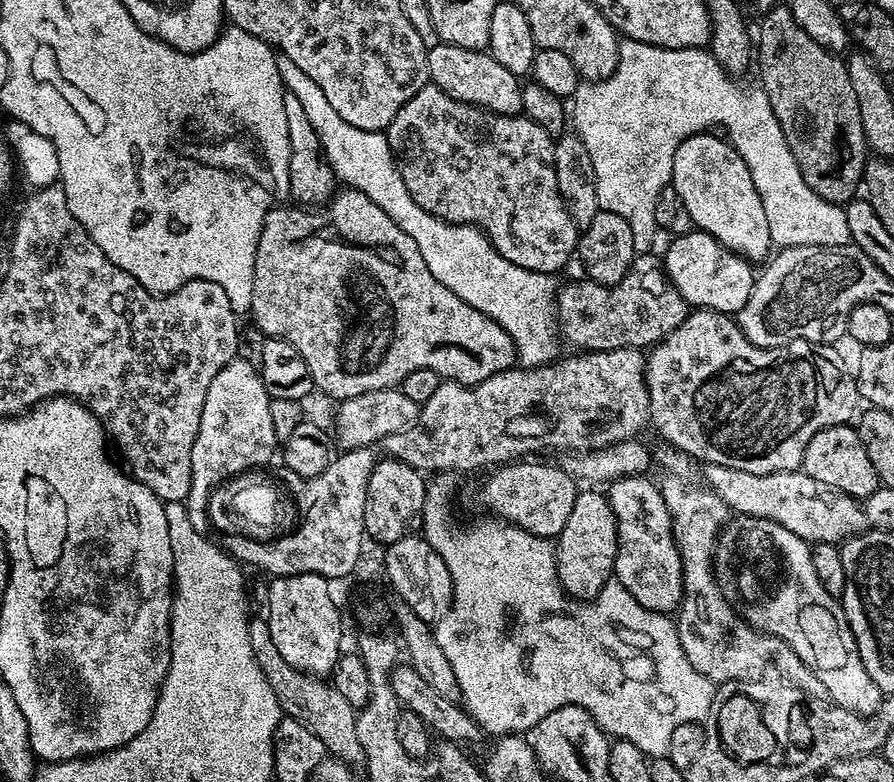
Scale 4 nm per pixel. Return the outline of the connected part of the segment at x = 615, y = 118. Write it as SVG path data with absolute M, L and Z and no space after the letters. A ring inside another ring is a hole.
M621 39L614 74L605 80L581 82L570 97L570 124L582 142L586 142L586 151L594 161L600 210L626 218L626 222L630 222L630 234L634 234L637 253L647 253L658 235L654 205L658 203L658 194L662 194L662 185L672 175L678 146L682 146L686 138L716 130L721 124L729 132L732 147L742 162L746 162L750 178L754 178L758 198L762 198L762 210L766 210L773 245L793 248L849 243L844 208L826 202L806 186L763 88L753 87L753 92L745 96L736 88L723 92L732 80L711 51L704 48L663 48ZM619 148L622 183L636 188L647 172L656 172L656 176L644 180L645 186L652 188L645 196L640 192L633 196L624 192L620 200L616 200L616 160L612 155Z

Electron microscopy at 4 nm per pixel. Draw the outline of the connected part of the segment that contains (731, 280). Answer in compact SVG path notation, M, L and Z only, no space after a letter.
M699 230L672 236L669 241L668 249L662 252L664 271L685 302L693 309L709 308L715 312L739 314L742 306L746 306L746 298L750 298L753 265L738 253L723 248L710 234Z

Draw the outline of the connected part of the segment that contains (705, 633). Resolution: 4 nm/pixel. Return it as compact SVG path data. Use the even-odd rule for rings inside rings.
M671 454L664 460L670 471L659 477L660 493L672 519L674 542L680 551L684 593L674 616L676 633L690 658L693 672L710 678L719 686L739 680L759 680L768 667L777 672L793 688L801 688L813 700L824 700L828 691L808 667L782 642L782 638L759 632L748 625L739 611L720 591L717 577L713 572L716 541L730 519L730 509L718 498L718 494L704 483L701 473L696 472L693 461L683 454Z

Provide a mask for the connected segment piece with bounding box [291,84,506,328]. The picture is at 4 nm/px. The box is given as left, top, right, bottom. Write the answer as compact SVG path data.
M312 84L308 88L291 89L294 98L302 102L302 110L310 117L310 126L314 126L314 134L320 139L320 151L328 159L328 165L336 174L341 185L357 188L378 210L386 210L390 218L398 226L398 230L406 230L410 238L414 238L414 246L426 261L426 266L446 290L454 290L462 302L474 306L482 314L486 314L498 326L504 328L504 263L506 258L494 250L487 236L479 228L471 224L448 224L439 220L434 214L422 210L414 198L410 198L410 190L406 190L406 182L402 182L402 174L396 165L396 159L388 145L384 132L358 130L358 126L350 126L334 111L334 106L322 94L322 86Z

